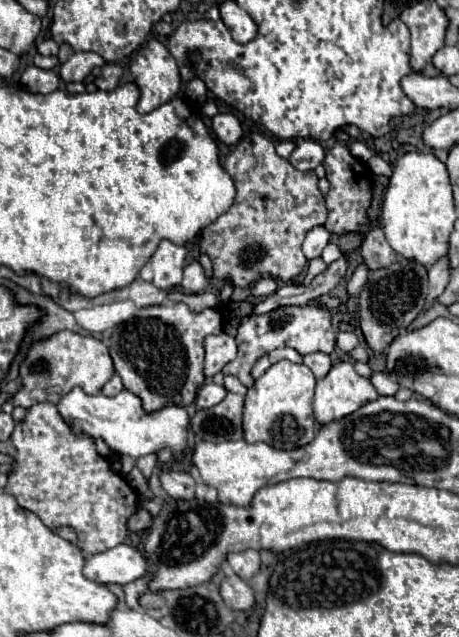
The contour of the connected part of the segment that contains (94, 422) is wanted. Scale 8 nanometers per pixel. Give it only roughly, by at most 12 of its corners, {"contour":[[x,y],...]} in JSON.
{"contour":[[74,387],[58,411],[74,433],[134,459],[182,457],[188,413],[146,413],[130,391]]}

